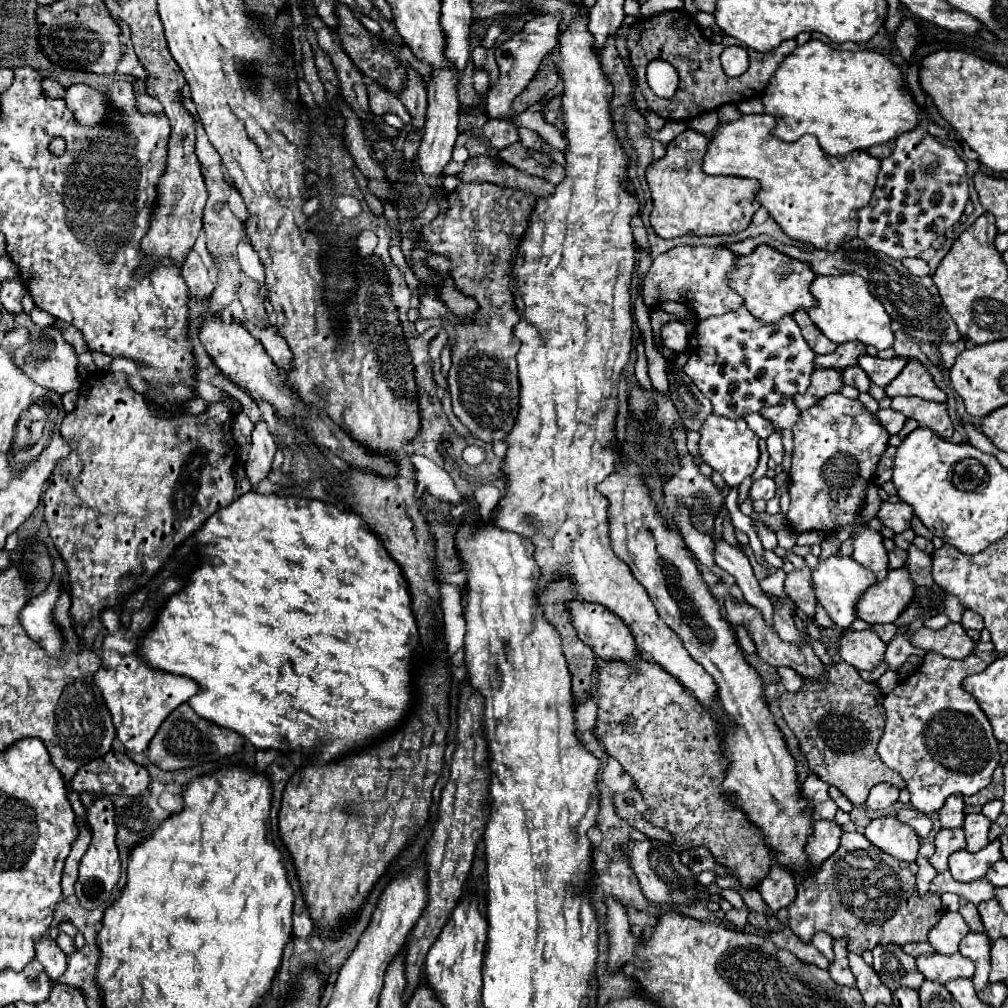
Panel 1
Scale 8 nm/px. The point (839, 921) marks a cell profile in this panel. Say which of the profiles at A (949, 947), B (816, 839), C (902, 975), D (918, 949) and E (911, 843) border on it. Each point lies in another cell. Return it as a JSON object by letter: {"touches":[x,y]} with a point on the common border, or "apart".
{"A":{"touches":[932,927]},"B":{"touches":[832,853]},"C":{"touches":[887,943]},"D":{"touches":[914,942]},"E":{"touches":[886,852]}}

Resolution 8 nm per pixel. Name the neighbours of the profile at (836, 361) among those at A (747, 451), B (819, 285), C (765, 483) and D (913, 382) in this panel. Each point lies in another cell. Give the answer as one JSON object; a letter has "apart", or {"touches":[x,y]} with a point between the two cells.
{"A":"apart","B":{"touches":[853,340]},"C":"apart","D":"apart"}

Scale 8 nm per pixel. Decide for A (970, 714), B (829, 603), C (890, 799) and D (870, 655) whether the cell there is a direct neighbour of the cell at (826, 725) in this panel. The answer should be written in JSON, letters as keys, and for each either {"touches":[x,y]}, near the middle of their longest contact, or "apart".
{"A":{"touches":[880,737]},"B":"apart","C":{"touches":[872,788]},"D":{"touches":[850,664]}}

